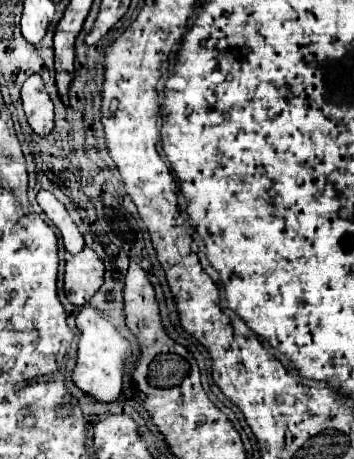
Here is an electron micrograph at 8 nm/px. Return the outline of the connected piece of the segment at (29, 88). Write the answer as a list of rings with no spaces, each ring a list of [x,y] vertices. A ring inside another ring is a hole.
[[[33,74],[25,80],[21,88],[21,100],[27,122],[33,132],[39,136],[47,136],[53,130],[53,102],[45,92],[41,76]]]

